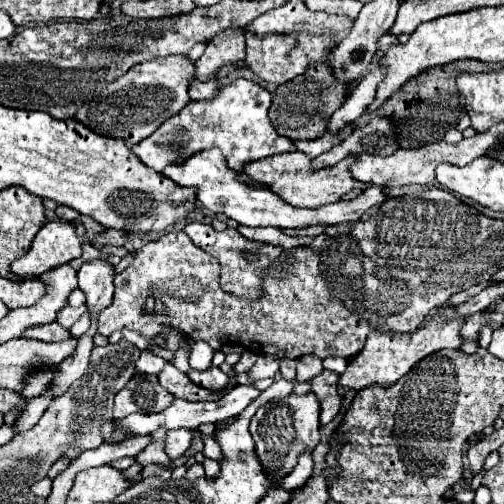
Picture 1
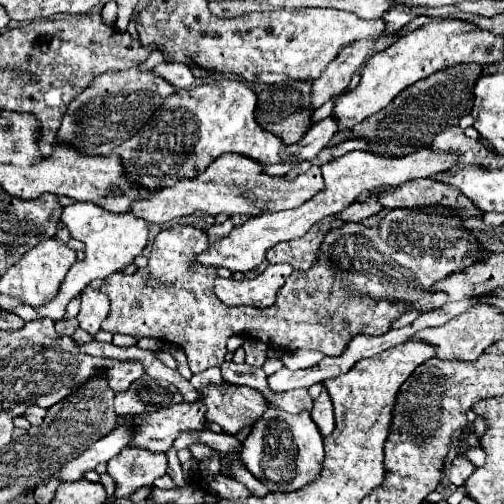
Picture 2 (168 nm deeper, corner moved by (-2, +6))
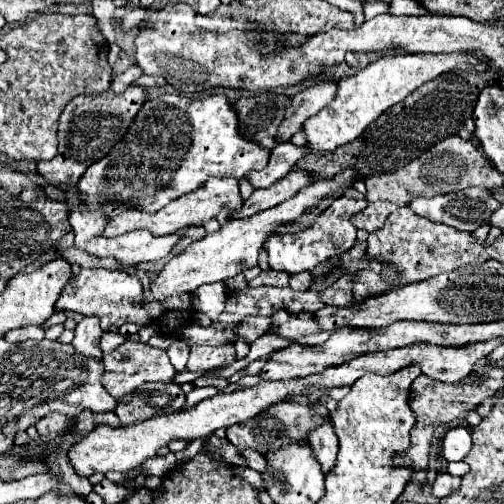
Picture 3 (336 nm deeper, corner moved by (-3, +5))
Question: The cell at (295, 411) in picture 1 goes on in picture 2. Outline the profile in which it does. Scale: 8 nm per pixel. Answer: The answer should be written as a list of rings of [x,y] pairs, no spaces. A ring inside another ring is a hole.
[[[270,406],[254,424],[250,436],[242,442],[240,450],[246,468],[268,486],[270,492],[292,492],[312,482],[322,466],[324,446],[322,434],[308,410],[290,414],[278,406]]]

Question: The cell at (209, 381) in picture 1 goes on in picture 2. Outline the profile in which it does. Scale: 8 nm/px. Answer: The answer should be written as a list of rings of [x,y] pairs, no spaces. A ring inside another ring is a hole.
[[[230,382],[206,386],[202,404],[206,406],[206,418],[220,424],[226,434],[236,434],[242,426],[254,424],[266,410],[264,396],[258,390]]]

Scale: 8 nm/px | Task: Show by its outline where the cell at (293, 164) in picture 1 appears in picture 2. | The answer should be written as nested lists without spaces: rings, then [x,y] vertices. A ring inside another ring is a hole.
[[[222,154],[222,158],[216,158],[204,172],[200,172],[196,178],[180,178],[176,186],[172,188],[162,188],[154,192],[146,200],[136,200],[132,206],[132,214],[138,218],[144,218],[154,224],[164,224],[180,216],[188,214],[220,214],[226,212],[228,216],[232,214],[246,214],[250,216],[250,206],[242,202],[242,198],[258,198],[258,202],[268,200],[270,202],[270,212],[276,210],[288,210],[288,208],[298,208],[314,194],[324,190],[324,178],[318,166],[312,166],[308,172],[292,178],[286,176],[270,176],[264,172],[264,166],[252,158],[240,156],[240,154]]]

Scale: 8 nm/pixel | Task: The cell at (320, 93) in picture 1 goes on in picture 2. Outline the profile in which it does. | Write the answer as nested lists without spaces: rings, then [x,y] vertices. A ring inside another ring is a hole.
[[[288,80],[282,84],[272,84],[266,86],[260,94],[258,94],[258,110],[256,110],[256,118],[260,122],[260,126],[264,126],[264,130],[270,130],[272,134],[278,134],[278,138],[282,138],[282,142],[286,144],[296,144],[298,140],[302,140],[302,136],[310,130],[312,126],[312,94],[310,94],[312,82],[310,80]]]

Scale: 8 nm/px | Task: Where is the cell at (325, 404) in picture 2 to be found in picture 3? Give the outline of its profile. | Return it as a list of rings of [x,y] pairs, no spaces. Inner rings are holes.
[[[327,423],[327,427],[319,427],[319,431],[311,435],[311,449],[313,449],[315,459],[321,465],[321,471],[329,473],[335,465],[337,449],[339,449],[339,441],[331,423]]]

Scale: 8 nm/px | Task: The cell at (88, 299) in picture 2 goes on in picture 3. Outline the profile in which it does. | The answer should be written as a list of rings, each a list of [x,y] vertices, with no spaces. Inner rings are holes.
[[[85,317],[77,327],[75,327],[75,339],[73,347],[77,353],[85,357],[95,357],[103,359],[103,351],[99,349],[99,339],[103,335],[103,329],[99,327],[99,321],[95,317]]]

